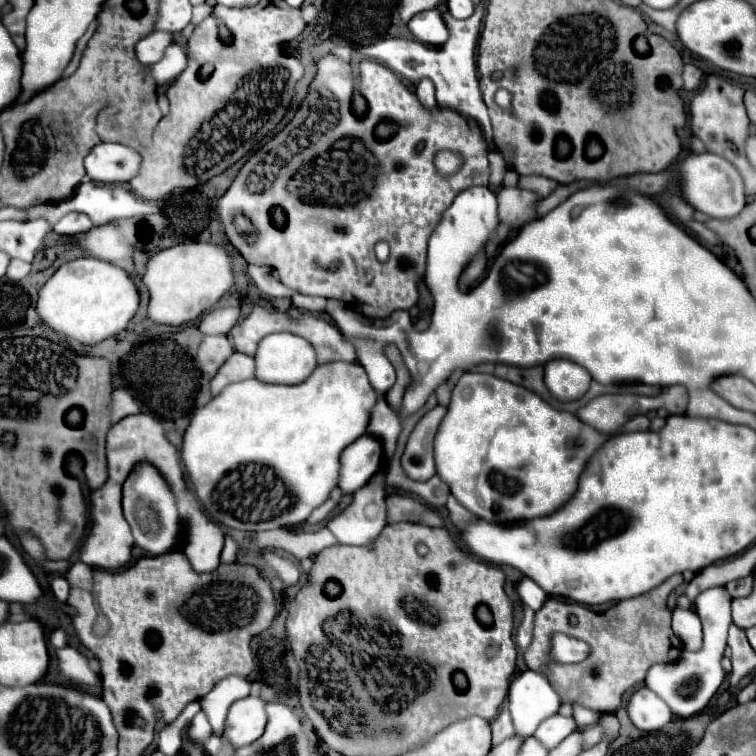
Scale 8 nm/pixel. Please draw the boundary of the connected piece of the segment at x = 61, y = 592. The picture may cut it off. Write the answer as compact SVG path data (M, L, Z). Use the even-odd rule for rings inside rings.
M54 577L52 579L52 593L54 593L54 597L58 599L58 601L66 601L66 597L68 597L68 589L70 589L70 585L68 585L68 581L64 579L64 577Z

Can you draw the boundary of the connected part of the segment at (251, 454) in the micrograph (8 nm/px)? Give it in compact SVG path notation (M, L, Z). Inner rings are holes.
M342 361L318 365L308 381L298 385L268 385L246 379L224 387L210 403L194 411L182 437L180 459L194 495L216 523L232 529L266 531L304 523L336 487L340 451L364 435L374 401L376 393L370 389L364 367Z

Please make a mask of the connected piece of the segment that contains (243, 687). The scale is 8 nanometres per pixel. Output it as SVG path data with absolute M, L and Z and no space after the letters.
M232 675L216 683L216 689L212 689L206 697L198 701L216 735L224 733L224 719L226 719L228 707L234 701L244 699L248 693L250 693L250 683L244 677Z

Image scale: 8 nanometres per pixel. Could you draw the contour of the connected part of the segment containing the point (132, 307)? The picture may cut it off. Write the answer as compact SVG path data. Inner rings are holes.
M92 257L68 261L38 291L36 313L54 333L82 345L96 345L126 329L140 305L138 291L126 271Z

